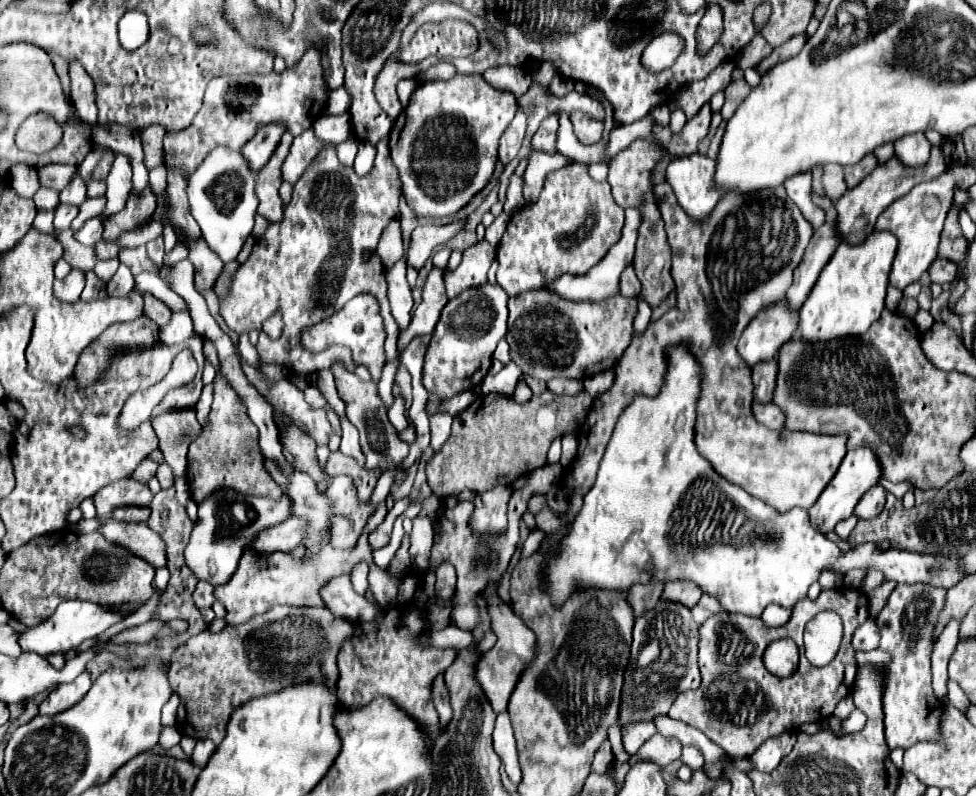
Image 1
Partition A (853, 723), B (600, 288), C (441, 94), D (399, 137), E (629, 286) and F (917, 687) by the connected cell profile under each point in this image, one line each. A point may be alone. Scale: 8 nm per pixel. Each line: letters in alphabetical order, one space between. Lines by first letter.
A
B
C D
E
F

